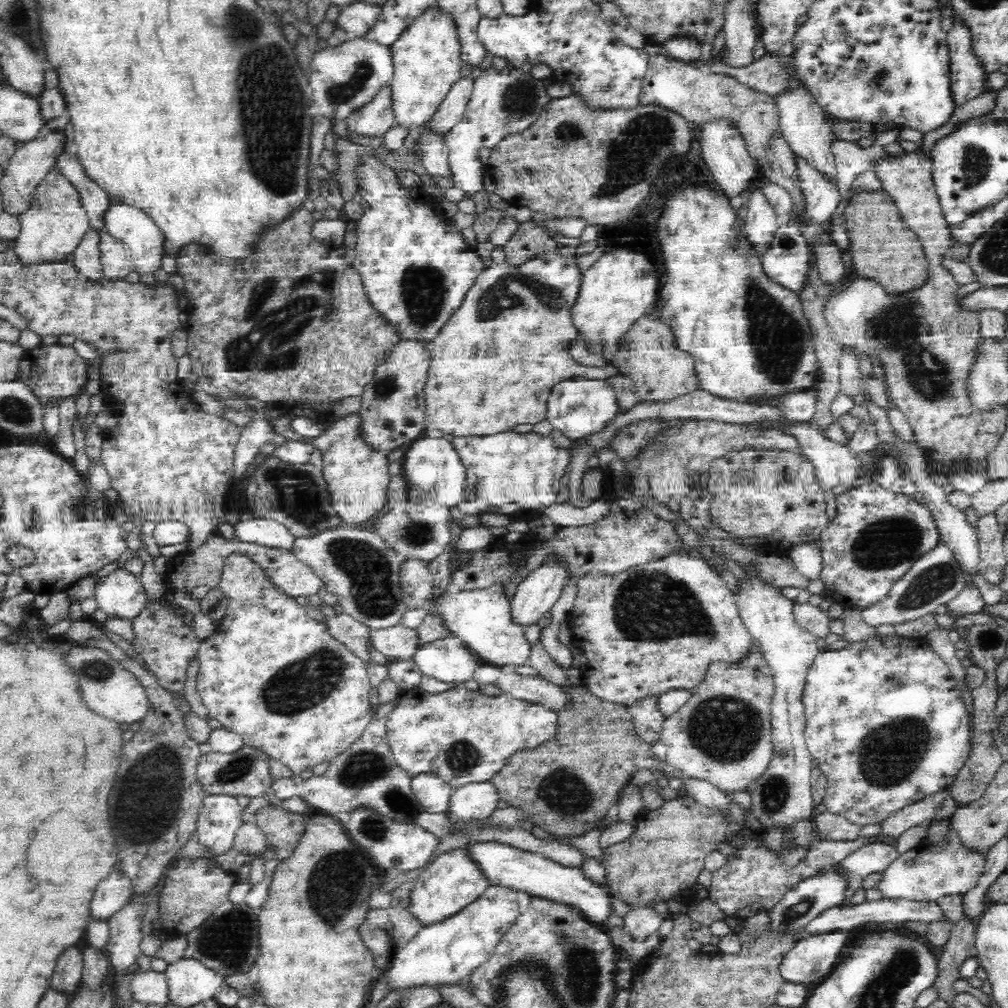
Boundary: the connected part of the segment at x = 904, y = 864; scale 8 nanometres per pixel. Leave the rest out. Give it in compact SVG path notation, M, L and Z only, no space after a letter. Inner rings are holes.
M950 827L942 840L932 843L923 840L912 850L899 854L886 870L877 887L885 899L902 898L910 901L936 901L942 896L965 895L974 890L986 870L986 854L966 847L958 832Z

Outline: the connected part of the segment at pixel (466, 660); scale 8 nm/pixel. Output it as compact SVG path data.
M452 632L448 638L422 645L412 659L422 675L446 684L462 684L472 680L479 666L476 656Z

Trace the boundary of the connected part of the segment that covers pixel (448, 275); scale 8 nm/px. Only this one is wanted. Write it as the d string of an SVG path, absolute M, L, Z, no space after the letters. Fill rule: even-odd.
M374 152L366 154L353 170L358 194L368 202L369 210L356 221L356 254L352 267L362 276L363 290L374 309L397 328L401 339L425 340L431 344L442 325L462 304L465 294L485 269L482 257L470 248L462 232L454 224L446 224L439 198L421 189L414 193L406 189L396 170L388 168Z

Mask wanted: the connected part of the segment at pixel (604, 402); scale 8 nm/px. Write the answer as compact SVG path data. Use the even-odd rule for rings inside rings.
M572 379L556 384L548 396L546 418L554 430L560 430L572 441L597 435L619 414L614 389L605 380Z

